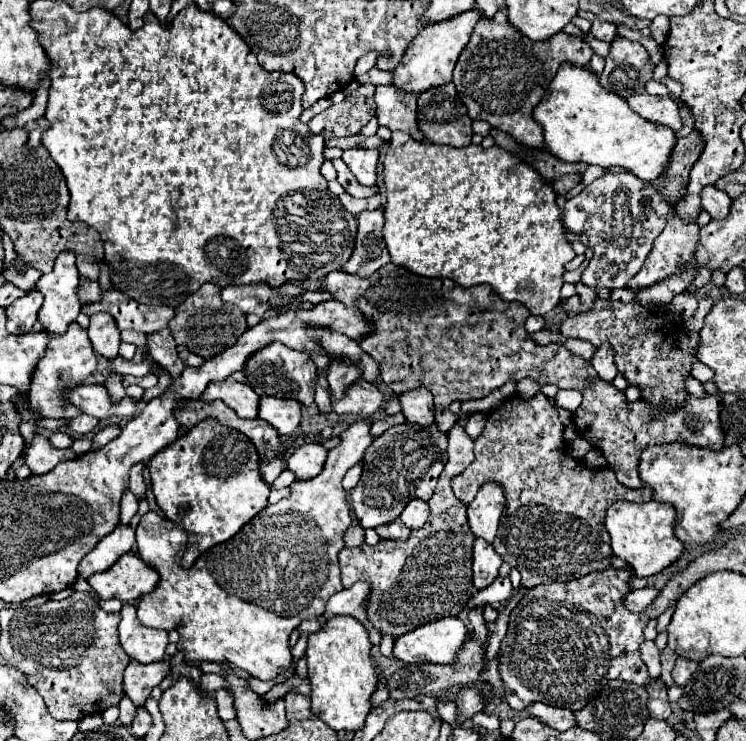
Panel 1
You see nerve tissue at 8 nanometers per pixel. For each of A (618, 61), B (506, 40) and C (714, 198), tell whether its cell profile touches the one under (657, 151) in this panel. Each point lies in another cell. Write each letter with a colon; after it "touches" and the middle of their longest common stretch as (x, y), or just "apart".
A: touches (610, 90)
B: touches (544, 94)
C: apart

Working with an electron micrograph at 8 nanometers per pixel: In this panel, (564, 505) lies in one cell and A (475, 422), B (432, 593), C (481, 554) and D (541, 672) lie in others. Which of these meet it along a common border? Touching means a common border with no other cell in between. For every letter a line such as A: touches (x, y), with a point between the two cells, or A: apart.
A: touches (482, 430)
B: touches (462, 472)
C: touches (497, 552)
D: touches (569, 580)

